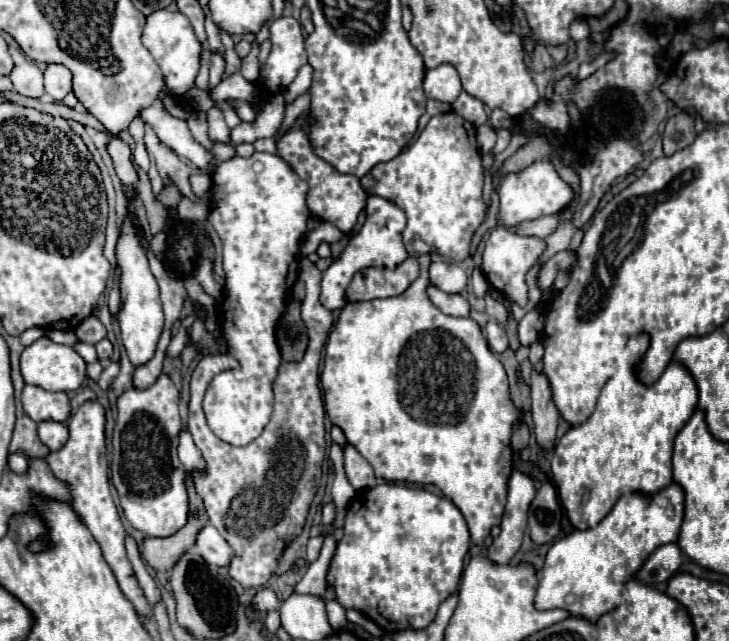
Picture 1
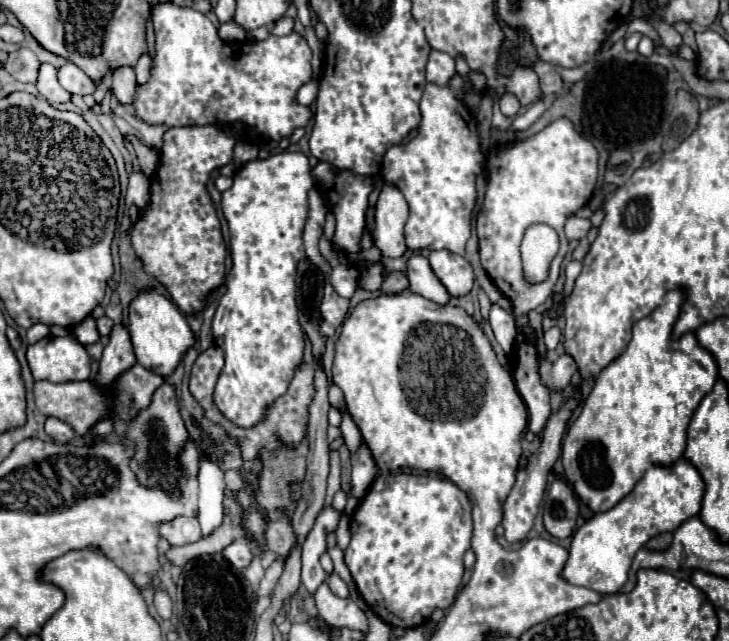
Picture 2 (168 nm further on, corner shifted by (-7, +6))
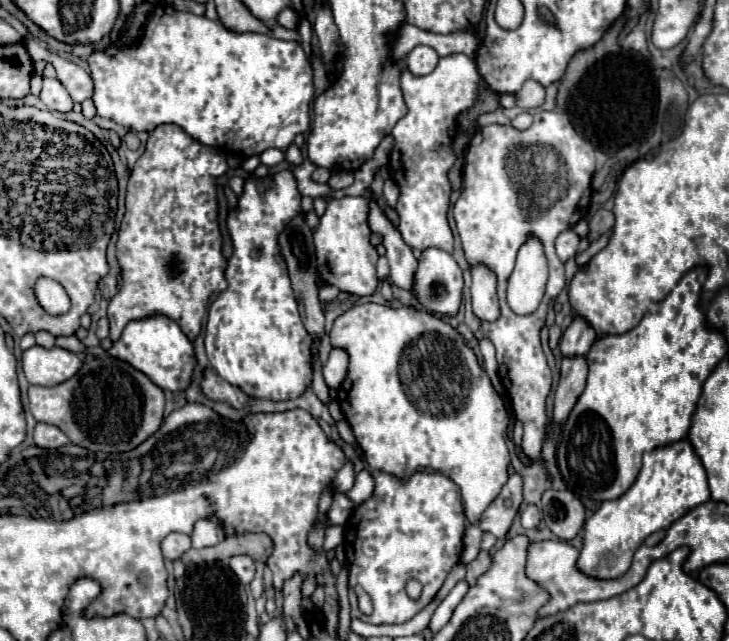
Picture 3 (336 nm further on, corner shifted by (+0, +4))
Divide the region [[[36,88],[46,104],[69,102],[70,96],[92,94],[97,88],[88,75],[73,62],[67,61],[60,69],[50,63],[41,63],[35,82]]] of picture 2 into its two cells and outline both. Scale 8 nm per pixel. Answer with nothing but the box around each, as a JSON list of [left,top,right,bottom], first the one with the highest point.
[[57,61,97,96],[35,63,70,104]]

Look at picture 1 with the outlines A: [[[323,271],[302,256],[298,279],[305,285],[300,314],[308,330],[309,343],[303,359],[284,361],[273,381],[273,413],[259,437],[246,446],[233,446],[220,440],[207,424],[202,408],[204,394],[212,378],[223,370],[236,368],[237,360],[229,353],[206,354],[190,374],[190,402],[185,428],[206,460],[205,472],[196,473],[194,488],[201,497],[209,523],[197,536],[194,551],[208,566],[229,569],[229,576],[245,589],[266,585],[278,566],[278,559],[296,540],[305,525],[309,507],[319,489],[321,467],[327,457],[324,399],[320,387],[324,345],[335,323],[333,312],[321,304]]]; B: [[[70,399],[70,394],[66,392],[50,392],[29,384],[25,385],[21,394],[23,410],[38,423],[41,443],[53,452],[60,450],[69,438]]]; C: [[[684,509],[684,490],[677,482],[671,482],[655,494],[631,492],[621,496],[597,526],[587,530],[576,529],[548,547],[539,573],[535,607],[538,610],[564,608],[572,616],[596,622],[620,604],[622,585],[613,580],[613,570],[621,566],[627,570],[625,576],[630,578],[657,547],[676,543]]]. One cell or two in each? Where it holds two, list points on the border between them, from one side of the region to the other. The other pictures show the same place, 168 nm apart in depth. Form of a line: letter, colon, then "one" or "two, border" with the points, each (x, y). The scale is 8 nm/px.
A: two, border (209, 523), (233, 551), (228, 567)
B: two, border (38, 423), (44, 420), (53, 420), (66, 424)
C: one

